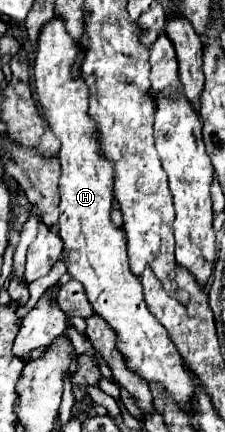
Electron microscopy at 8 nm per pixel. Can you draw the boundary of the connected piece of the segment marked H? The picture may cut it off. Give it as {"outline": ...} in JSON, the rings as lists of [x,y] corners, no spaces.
{"outline":[[[53,18],[43,26],[37,40],[33,78],[37,102],[43,110],[43,116],[61,142],[57,152],[61,164],[61,260],[65,262],[69,276],[83,284],[87,300],[91,302],[95,314],[101,316],[115,332],[115,346],[121,352],[127,368],[145,382],[159,382],[163,390],[171,394],[171,398],[177,402],[179,410],[183,410],[185,414],[193,414],[193,380],[189,378],[177,348],[169,340],[167,330],[147,310],[141,282],[131,274],[127,264],[125,234],[111,222],[113,166],[99,154],[99,144],[95,140],[95,124],[87,114],[89,88],[81,76],[71,76],[71,66],[79,54],[83,56],[83,48],[77,46],[75,40],[65,32],[65,24],[61,18]]]}

